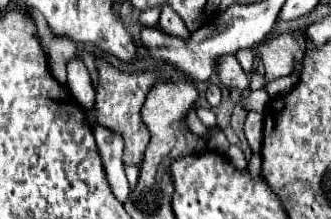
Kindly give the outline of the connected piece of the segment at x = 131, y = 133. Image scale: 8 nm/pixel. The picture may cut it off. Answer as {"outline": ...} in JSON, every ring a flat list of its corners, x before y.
{"outline":[[96,62,98,70,100,70,100,84,96,90,96,122,100,126,106,126,118,134,124,136,126,140,126,150,124,150,124,164,140,164,142,162,142,154,144,148,150,140,148,130,144,128,142,120,140,120,140,108,144,104,146,92,154,86,156,76,150,72,140,72,140,74,124,74,118,72,116,68,108,66,106,62]]}

